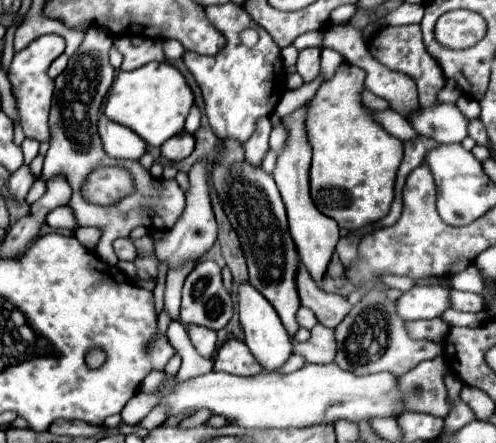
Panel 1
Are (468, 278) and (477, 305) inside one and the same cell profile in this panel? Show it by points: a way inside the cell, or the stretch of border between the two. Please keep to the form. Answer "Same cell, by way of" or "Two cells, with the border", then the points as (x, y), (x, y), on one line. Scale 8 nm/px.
Two cells, with the border (451, 288), (455, 288), (456, 290), (461, 290), (464, 292), (473, 292), (482, 295), (483, 297)

